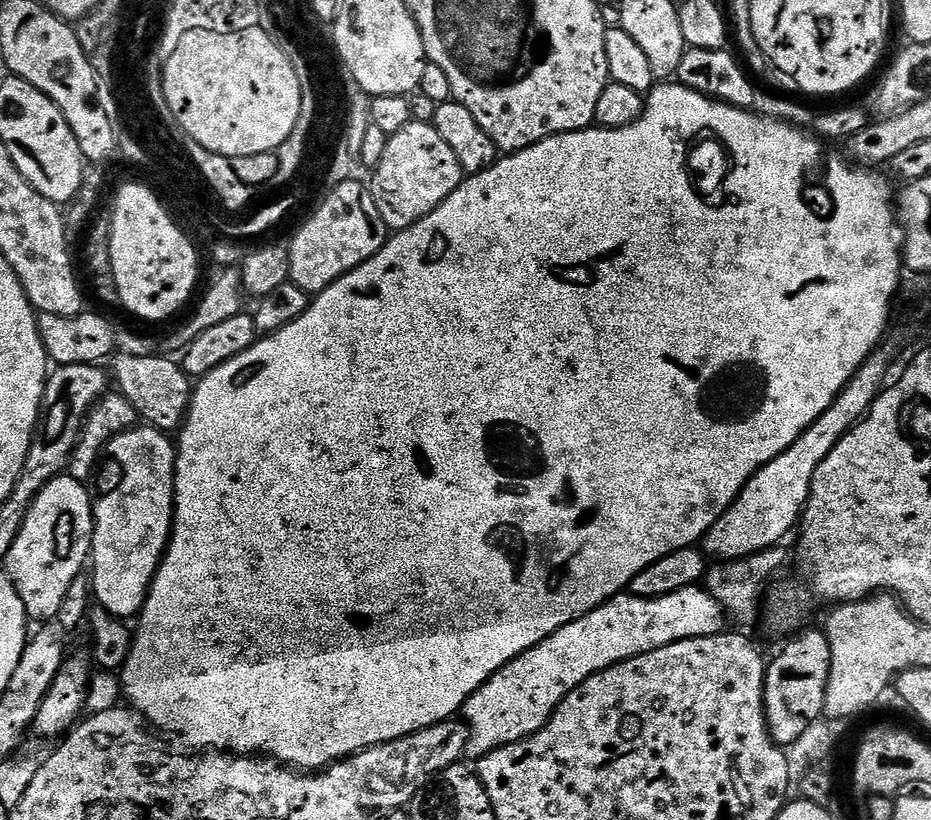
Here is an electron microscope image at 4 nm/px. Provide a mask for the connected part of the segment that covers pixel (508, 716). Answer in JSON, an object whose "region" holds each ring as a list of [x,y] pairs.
{"region":[[[693,586],[691,588],[683,588],[674,594],[666,594],[658,598],[642,598],[641,596],[633,596],[631,594],[621,594],[613,596],[611,600],[607,600],[605,604],[599,604],[594,610],[590,610],[590,614],[586,614],[582,618],[578,618],[574,622],[570,622],[566,626],[559,628],[554,634],[550,634],[550,638],[546,638],[542,642],[538,642],[538,646],[534,646],[530,650],[526,650],[522,654],[518,654],[518,658],[514,658],[506,666],[502,666],[502,670],[498,670],[489,680],[485,682],[478,691],[476,691],[470,699],[464,704],[462,709],[463,723],[468,725],[468,746],[467,755],[472,758],[479,758],[486,755],[487,752],[493,752],[496,748],[501,748],[507,744],[513,744],[519,740],[525,740],[527,736],[532,736],[538,730],[542,730],[542,726],[546,726],[546,722],[554,714],[554,710],[566,698],[566,694],[570,694],[570,690],[574,690],[578,686],[582,686],[582,682],[586,682],[586,678],[590,678],[594,674],[598,674],[602,670],[606,670],[610,666],[614,666],[618,662],[626,662],[630,658],[634,658],[638,654],[650,654],[650,650],[658,650],[662,646],[670,646],[674,642],[682,642],[690,638],[702,638],[703,636],[718,636],[726,628],[726,613],[724,607],[719,604],[716,599],[711,596],[708,589],[703,586]]]}

